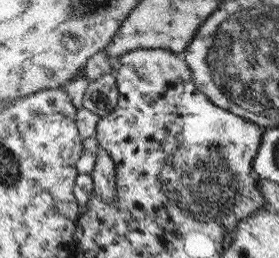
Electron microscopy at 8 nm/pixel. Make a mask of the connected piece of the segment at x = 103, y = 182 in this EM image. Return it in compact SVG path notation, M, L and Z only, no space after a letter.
M97 145L94 166L91 170L92 191L98 195L100 201L112 203L114 201L114 165L109 155Z

